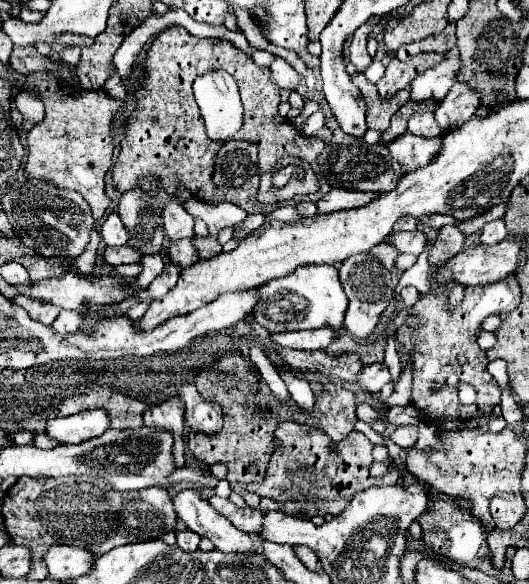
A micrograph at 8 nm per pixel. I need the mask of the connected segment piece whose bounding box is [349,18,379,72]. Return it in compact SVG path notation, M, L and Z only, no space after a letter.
M373 18L369 20L367 24L363 24L355 34L353 34L353 40L351 40L351 46L349 46L349 62L359 70L359 72L365 72L365 68L371 64L371 56L367 54L367 36L369 32L375 28L375 24L379 22L379 18Z

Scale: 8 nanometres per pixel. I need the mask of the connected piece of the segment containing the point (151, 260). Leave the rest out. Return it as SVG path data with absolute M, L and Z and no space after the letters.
M161 254L144 255L141 258L141 272L139 272L139 276L135 278L137 288L145 290L145 288L163 272L163 268L165 268L165 262L163 262Z

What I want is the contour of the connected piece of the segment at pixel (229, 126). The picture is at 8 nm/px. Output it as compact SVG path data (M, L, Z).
M213 70L205 76L199 76L193 84L193 90L207 134L215 136L217 140L231 138L243 122L243 106L233 76Z

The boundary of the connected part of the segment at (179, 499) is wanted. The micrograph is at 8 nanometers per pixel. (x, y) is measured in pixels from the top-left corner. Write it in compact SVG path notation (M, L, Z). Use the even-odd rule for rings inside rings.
M195 488L179 490L177 494L173 494L171 500L173 500L173 508L175 508L177 516L185 522L185 526L187 526L189 530L197 532L199 536L209 538L209 540L215 544L217 550L221 550L221 552L235 552L235 554L259 554L259 548L257 548L255 538L253 538L251 534L239 530L237 526L233 526L233 522L231 522L227 516L223 516L221 512L217 512L217 510L209 504L209 500L205 500L205 498L201 496L199 490L195 490Z

